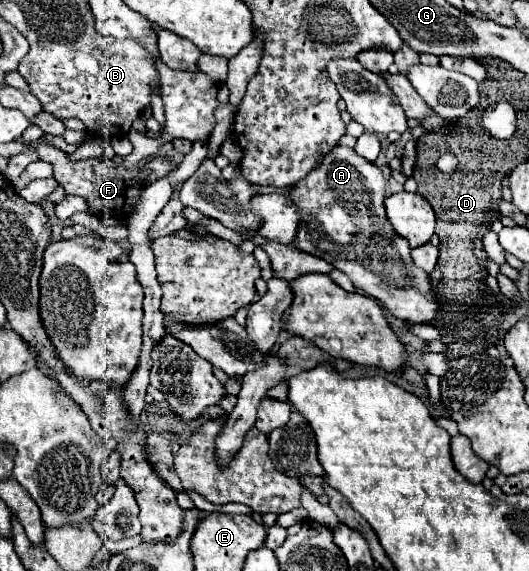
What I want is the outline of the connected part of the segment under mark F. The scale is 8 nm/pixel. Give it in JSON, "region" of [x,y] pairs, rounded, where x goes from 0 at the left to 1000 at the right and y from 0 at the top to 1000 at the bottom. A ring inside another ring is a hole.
{"region":[[[81,243],[59,247],[55,254],[74,268],[74,278],[78,282],[89,282],[100,292],[100,310],[112,317],[115,327],[123,327],[123,338],[157,345],[164,352],[164,370],[172,377],[183,377],[183,380],[206,377],[206,380],[240,387],[240,380],[255,370],[255,359],[263,356],[267,335],[278,324],[285,324],[293,317],[323,306],[335,296],[335,289],[319,275],[312,275],[312,271],[297,271],[297,275],[282,278],[263,299],[251,303],[251,299],[240,299],[233,289],[217,289],[206,278],[134,282],[123,264],[100,257],[96,250],[85,250]]]}

